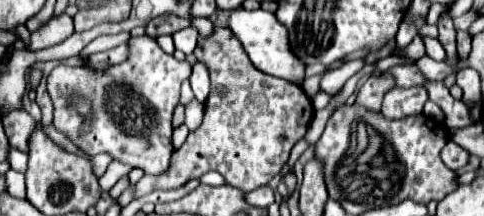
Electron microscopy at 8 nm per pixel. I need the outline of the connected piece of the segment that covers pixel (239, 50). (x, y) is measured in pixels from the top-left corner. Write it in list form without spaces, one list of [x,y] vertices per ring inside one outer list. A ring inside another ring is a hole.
[[[215,27],[209,39],[199,39],[195,57],[209,67],[211,73],[211,93],[205,101],[205,117],[197,131],[187,137],[181,149],[173,151],[169,171],[165,175],[145,175],[137,183],[137,197],[143,197],[155,189],[175,189],[189,179],[199,179],[207,171],[217,171],[225,181],[245,193],[267,185],[287,163],[293,145],[303,139],[307,125],[313,119],[313,105],[299,85],[271,77],[253,67],[239,39],[227,27]]]

